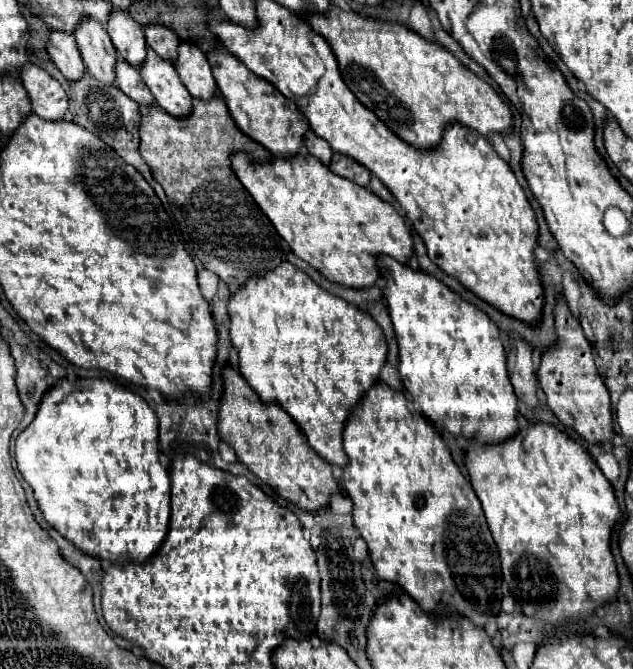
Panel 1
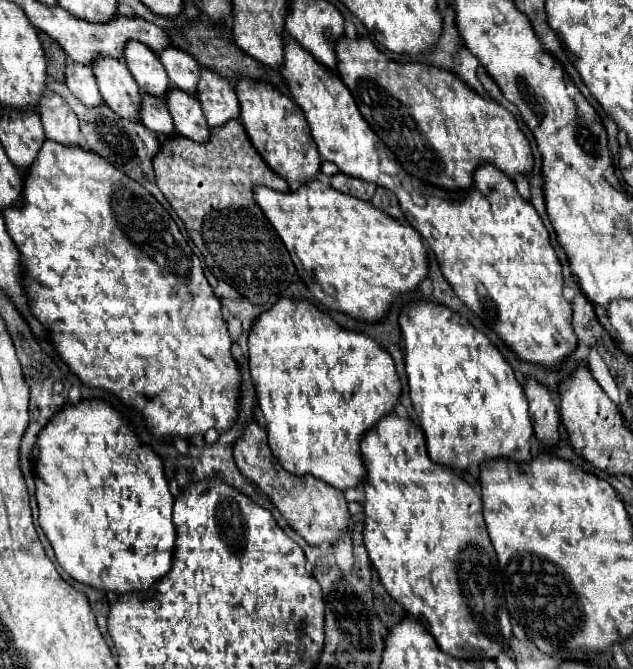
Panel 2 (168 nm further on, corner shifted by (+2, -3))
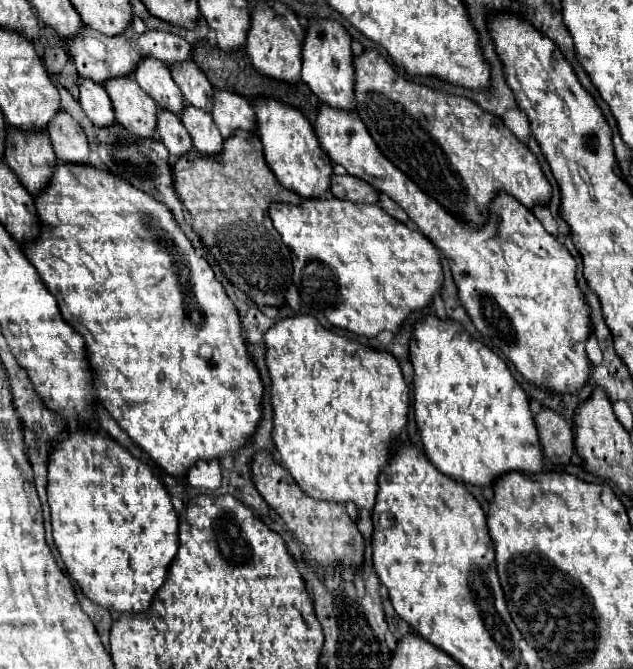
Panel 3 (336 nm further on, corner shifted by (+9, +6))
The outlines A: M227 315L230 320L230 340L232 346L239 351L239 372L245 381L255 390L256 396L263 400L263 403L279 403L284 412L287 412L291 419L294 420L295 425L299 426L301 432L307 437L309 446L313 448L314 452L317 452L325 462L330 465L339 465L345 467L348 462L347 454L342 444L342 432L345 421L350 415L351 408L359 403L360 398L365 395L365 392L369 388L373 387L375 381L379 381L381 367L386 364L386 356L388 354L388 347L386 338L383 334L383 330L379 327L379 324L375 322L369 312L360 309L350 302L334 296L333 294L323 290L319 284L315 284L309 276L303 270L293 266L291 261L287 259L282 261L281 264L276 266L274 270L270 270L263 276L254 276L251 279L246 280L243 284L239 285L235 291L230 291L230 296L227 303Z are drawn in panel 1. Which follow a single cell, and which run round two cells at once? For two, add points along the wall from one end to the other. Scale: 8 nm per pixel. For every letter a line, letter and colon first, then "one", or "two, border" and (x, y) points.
A: one

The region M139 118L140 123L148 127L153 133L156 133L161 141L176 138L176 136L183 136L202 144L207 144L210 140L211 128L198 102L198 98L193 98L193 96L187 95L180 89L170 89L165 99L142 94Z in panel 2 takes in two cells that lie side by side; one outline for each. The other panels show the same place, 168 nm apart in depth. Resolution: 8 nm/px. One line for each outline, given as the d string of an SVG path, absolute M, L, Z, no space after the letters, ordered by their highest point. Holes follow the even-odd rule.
M172 88L165 100L178 136L196 143L207 144L210 140L211 128L198 98L193 98L180 89Z
M142 94L142 105L139 112L140 123L156 133L160 140L178 136L174 122L164 98Z

